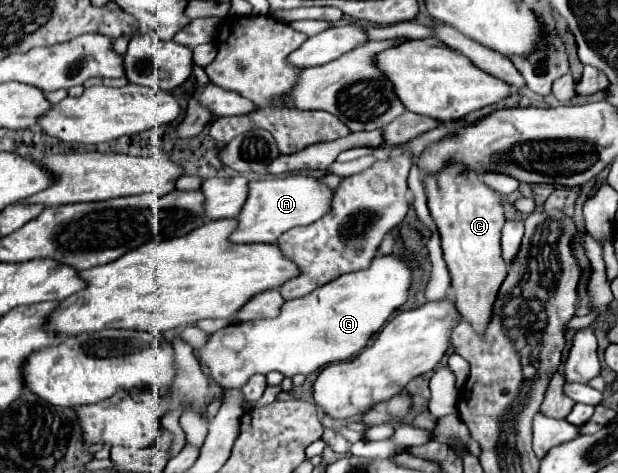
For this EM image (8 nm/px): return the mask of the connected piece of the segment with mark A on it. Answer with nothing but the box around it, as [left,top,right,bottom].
[231,174,333,244]

